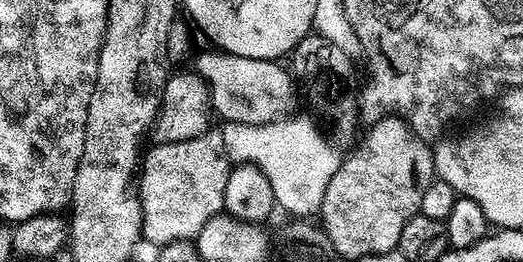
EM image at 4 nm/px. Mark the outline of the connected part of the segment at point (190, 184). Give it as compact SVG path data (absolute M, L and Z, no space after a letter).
M208 130L183 142L153 144L150 152L143 156L139 168L139 201L141 203L141 234L154 246L170 244L176 240L193 240L211 222L211 218L222 215L225 203L223 190L227 190L227 178L231 163L225 156L223 138L220 131Z

